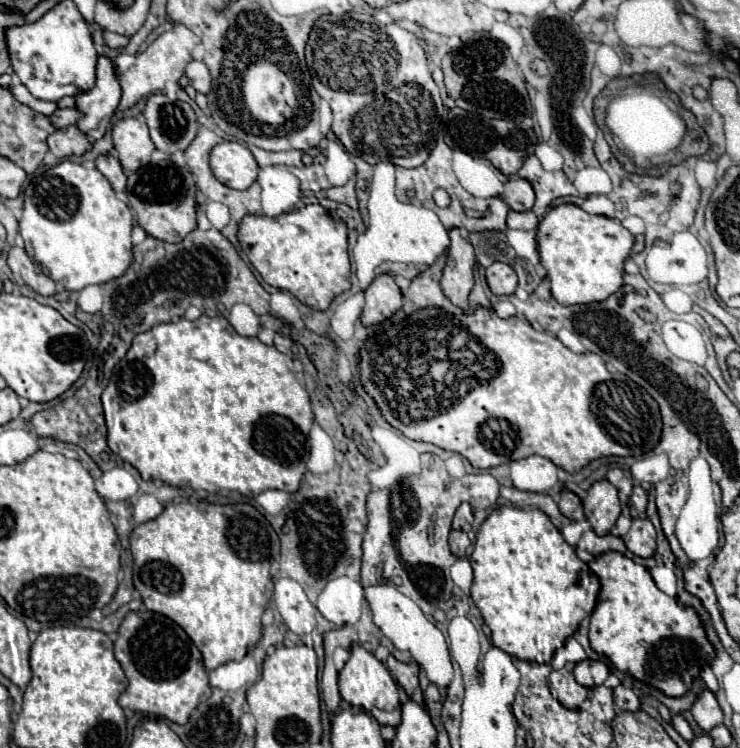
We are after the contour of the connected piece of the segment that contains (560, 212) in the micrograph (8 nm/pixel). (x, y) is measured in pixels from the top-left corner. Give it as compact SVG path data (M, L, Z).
M574 204L552 208L538 226L540 262L548 272L552 296L564 304L602 302L622 288L624 260L630 256L634 236L616 220L592 216Z

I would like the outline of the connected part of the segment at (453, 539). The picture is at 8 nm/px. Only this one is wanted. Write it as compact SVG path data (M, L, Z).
M452 530L448 542L450 542L450 550L452 550L454 556L458 556L458 558L466 556L466 550L468 550L468 546L470 546L470 540L468 540L468 536L466 536L464 532Z

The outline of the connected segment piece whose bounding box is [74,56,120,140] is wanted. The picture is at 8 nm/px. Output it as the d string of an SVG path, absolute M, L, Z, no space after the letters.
M100 56L98 64L96 64L96 82L94 82L94 88L90 92L78 94L74 98L74 108L78 112L82 112L82 118L76 122L76 126L80 128L80 132L84 132L90 140L100 140L104 136L108 124L110 124L110 118L112 118L114 110L118 108L118 102L120 102L120 82L118 82L114 64L112 64L112 60Z

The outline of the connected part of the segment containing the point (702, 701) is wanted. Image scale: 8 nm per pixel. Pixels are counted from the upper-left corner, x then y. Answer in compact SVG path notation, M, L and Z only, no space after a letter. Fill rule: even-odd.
M704 690L696 698L696 702L692 706L692 716L702 732L710 732L714 726L722 724L722 710L716 702L716 696L710 690Z

